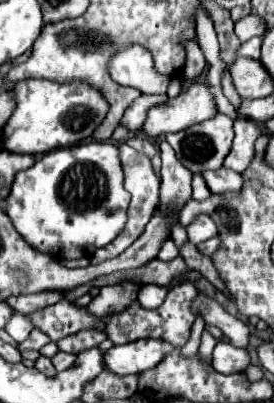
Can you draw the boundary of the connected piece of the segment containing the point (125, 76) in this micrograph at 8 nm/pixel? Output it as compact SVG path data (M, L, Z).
M140 45L117 53L111 59L109 73L117 83L137 87L144 94L164 94L171 81L155 70L151 54Z

